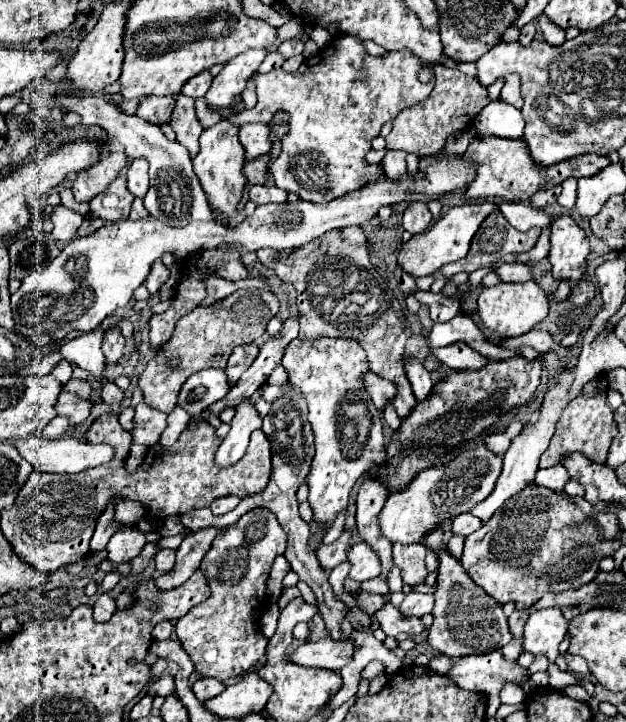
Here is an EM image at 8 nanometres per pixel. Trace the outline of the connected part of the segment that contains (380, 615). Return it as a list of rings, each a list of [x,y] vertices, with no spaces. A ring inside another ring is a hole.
[[[390,602],[376,612],[376,618],[380,620],[380,626],[382,630],[386,632],[386,636],[398,636],[400,632],[406,632],[406,634],[424,634],[424,624],[420,622],[418,616],[404,616],[400,614],[400,610],[396,606],[392,606]]]

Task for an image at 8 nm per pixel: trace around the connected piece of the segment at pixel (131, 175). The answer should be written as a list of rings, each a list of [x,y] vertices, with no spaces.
[[[134,160],[132,166],[128,168],[128,190],[138,198],[144,198],[144,194],[148,192],[148,162],[146,160]]]

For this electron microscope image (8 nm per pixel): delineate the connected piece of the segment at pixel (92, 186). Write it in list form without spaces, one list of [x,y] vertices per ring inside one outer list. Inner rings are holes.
[[[110,152],[88,172],[78,174],[78,178],[72,186],[74,198],[78,202],[90,202],[94,196],[102,194],[118,178],[118,174],[124,166],[126,166],[124,152]]]

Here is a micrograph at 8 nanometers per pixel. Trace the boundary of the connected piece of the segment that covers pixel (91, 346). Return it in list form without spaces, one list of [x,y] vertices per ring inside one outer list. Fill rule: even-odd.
[[[94,330],[88,334],[82,334],[70,342],[66,342],[60,348],[62,358],[68,362],[76,362],[80,368],[88,370],[92,376],[100,376],[106,360],[100,346],[102,346],[102,330]]]

